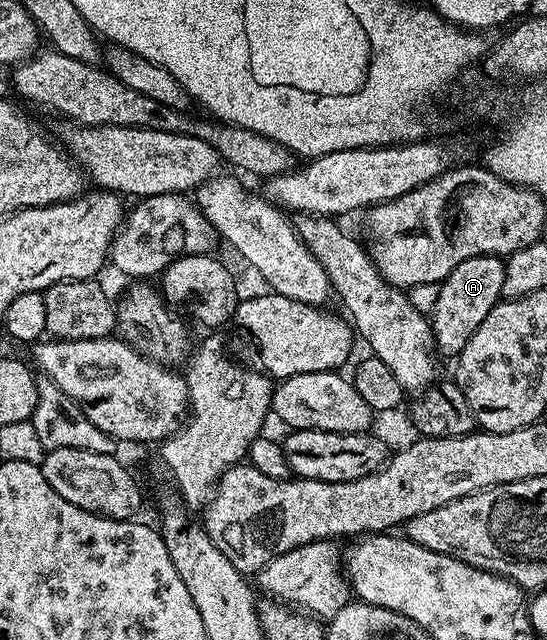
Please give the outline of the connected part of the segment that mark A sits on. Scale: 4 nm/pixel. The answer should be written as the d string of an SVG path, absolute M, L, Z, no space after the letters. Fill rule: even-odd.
M471 257L458 263L458 267L454 267L454 271L450 271L450 275L439 282L440 291L430 320L432 337L436 341L435 352L441 358L452 359L459 355L470 335L478 331L482 319L486 319L486 315L490 315L492 308L501 301L504 262L503 257Z

